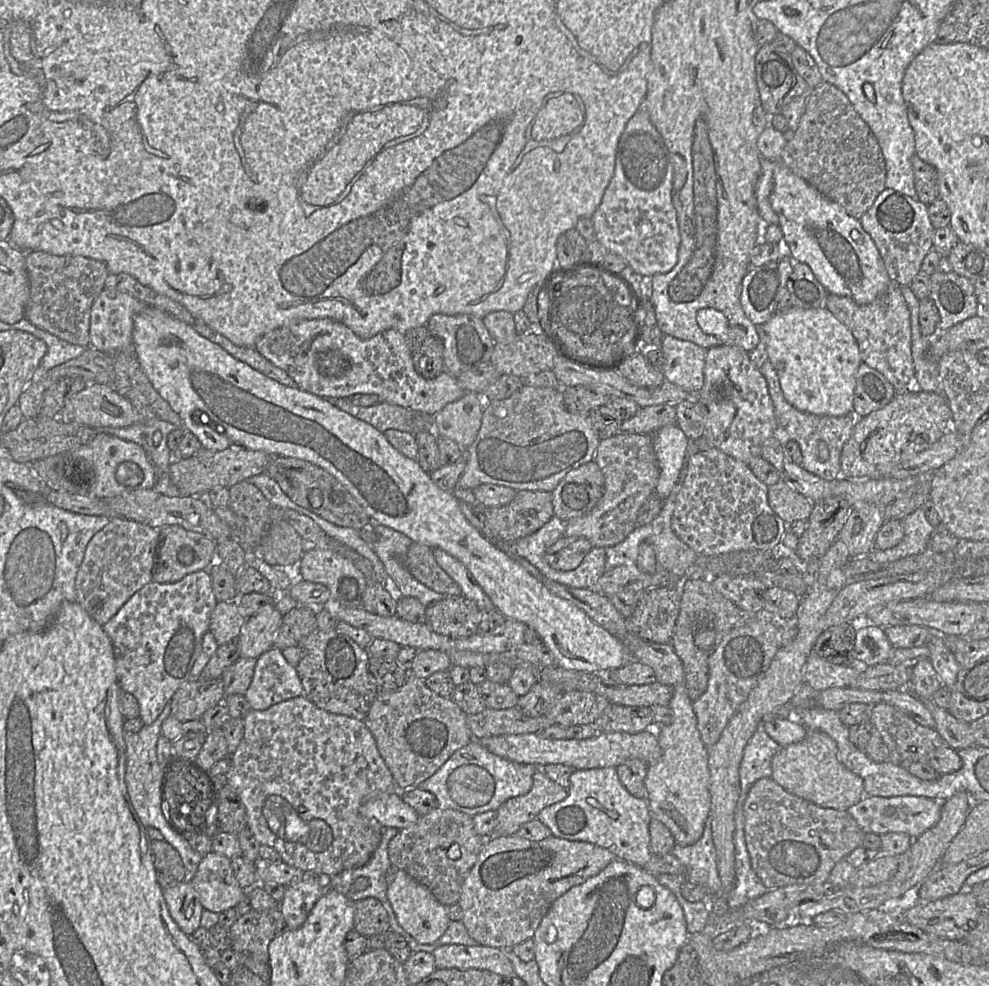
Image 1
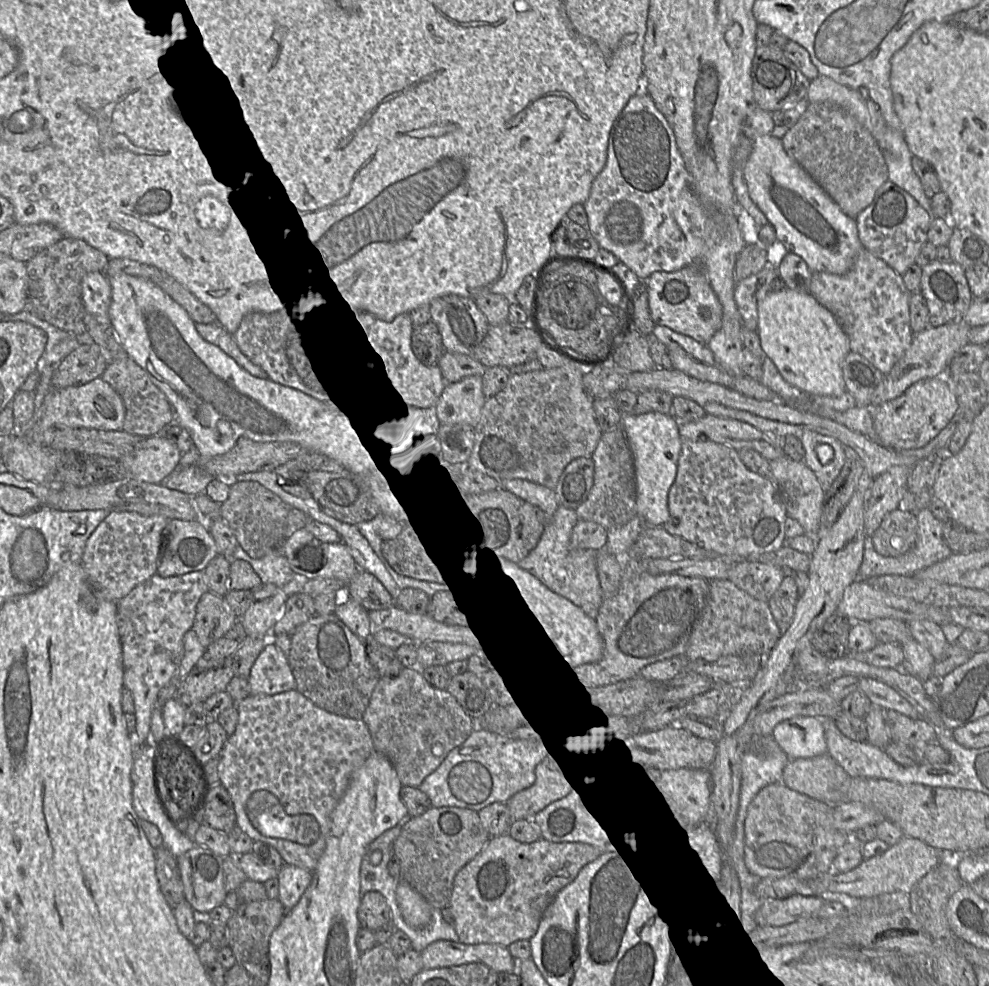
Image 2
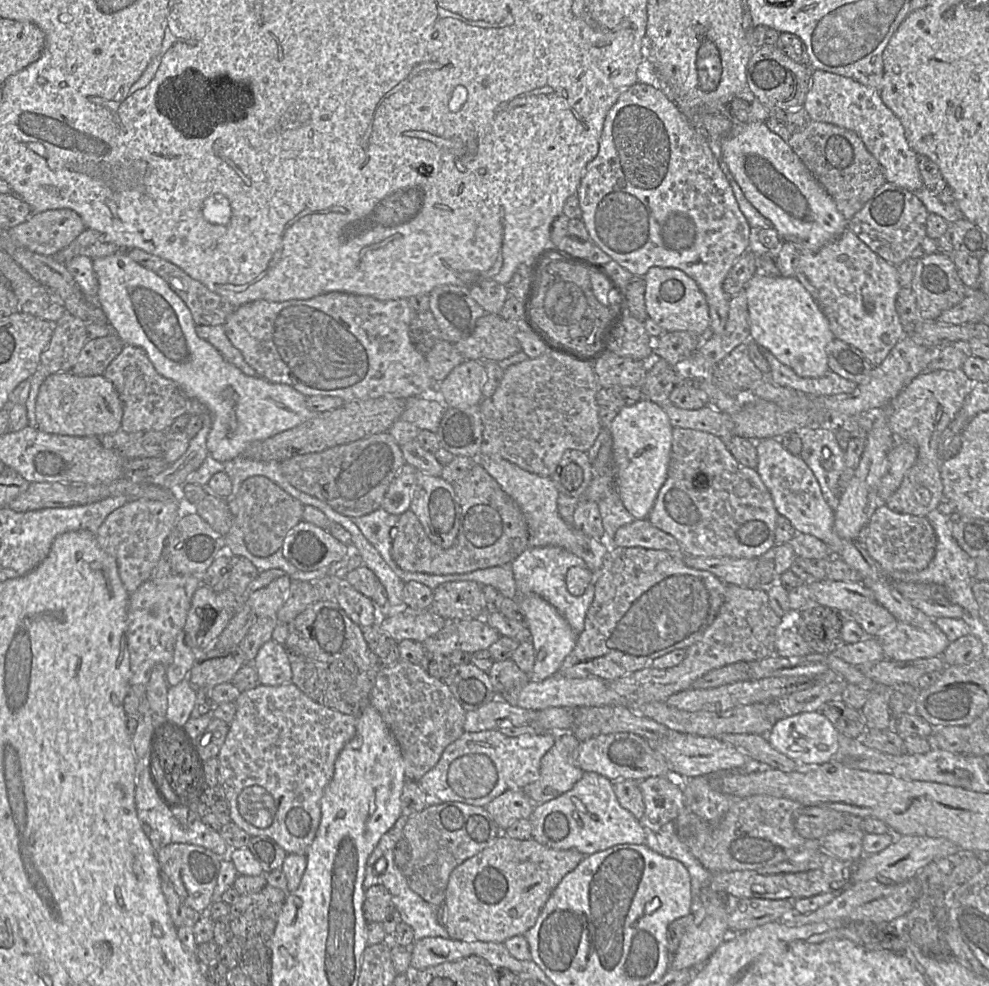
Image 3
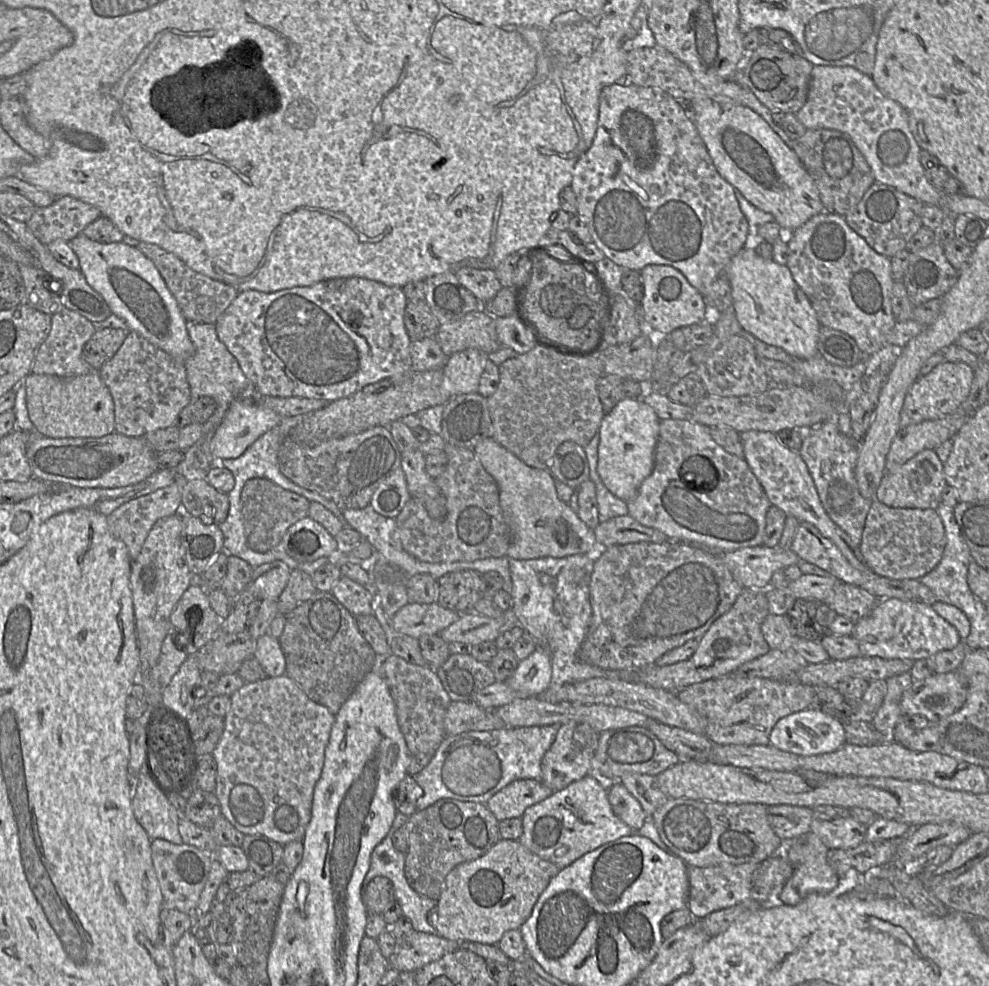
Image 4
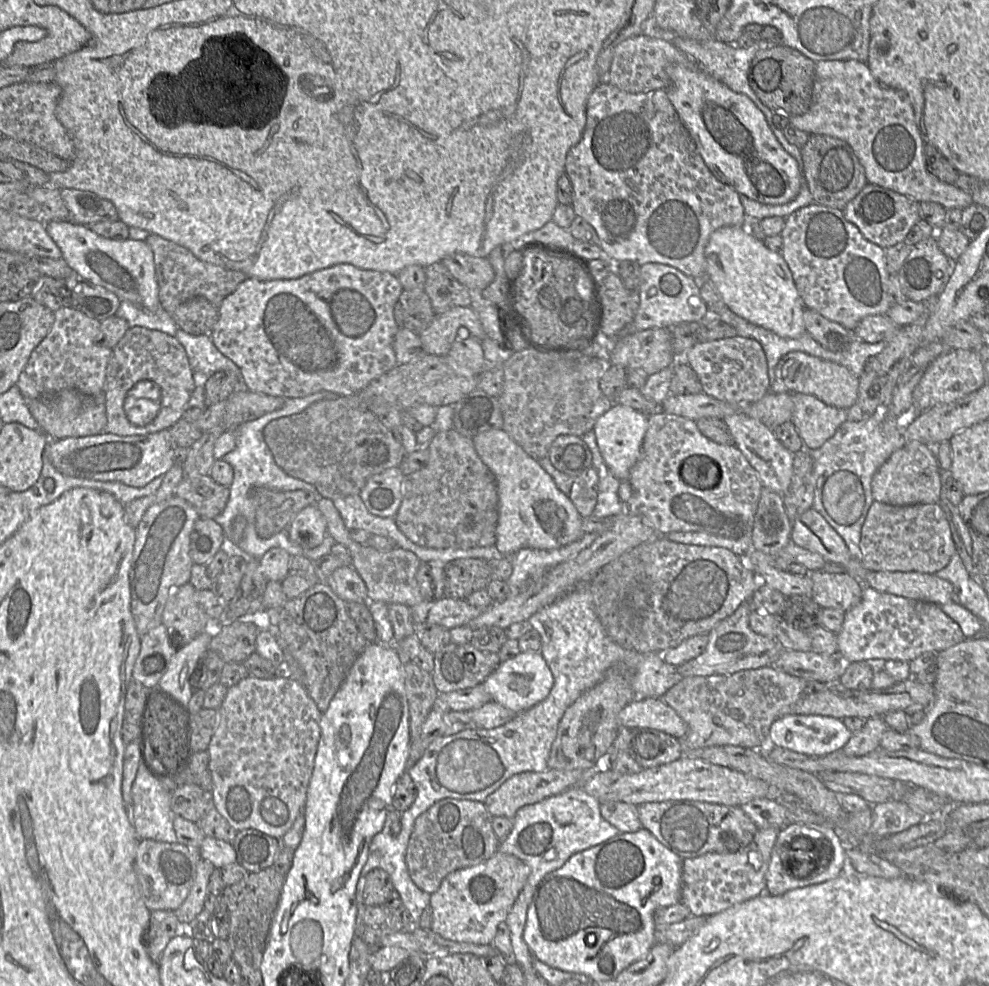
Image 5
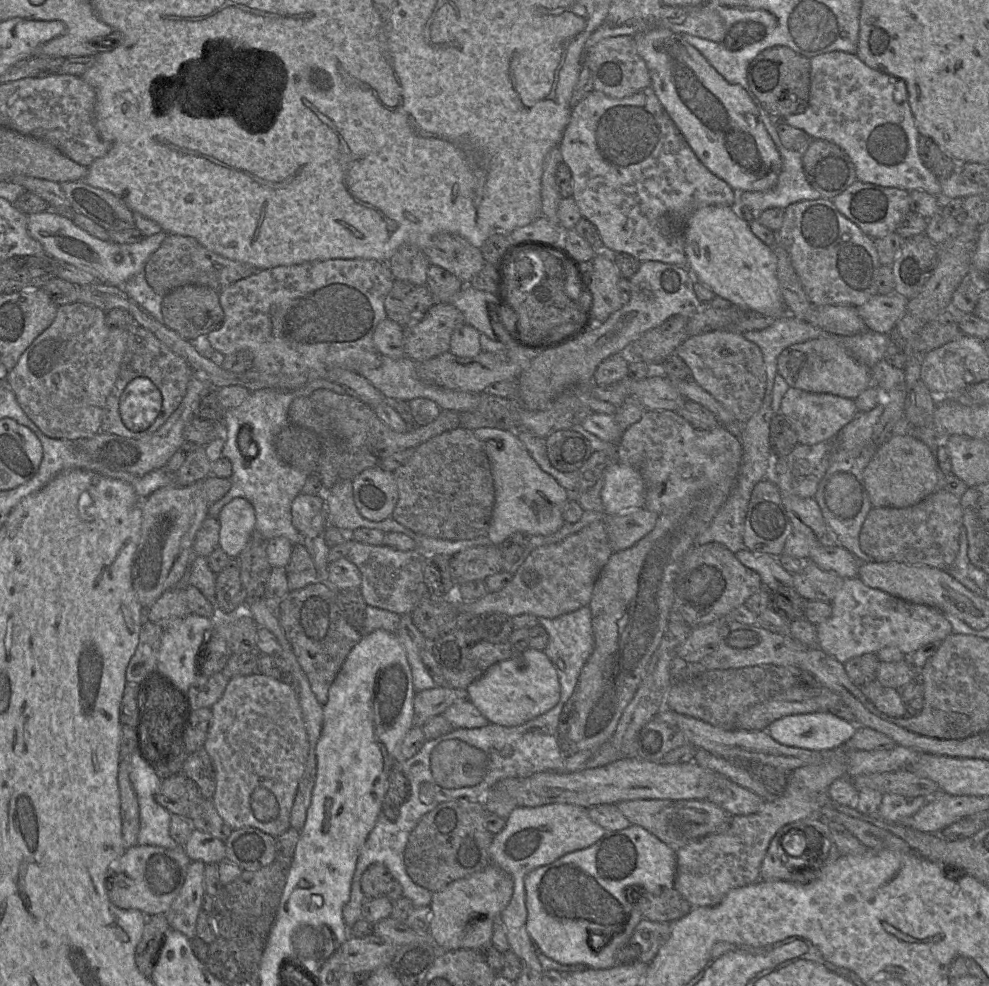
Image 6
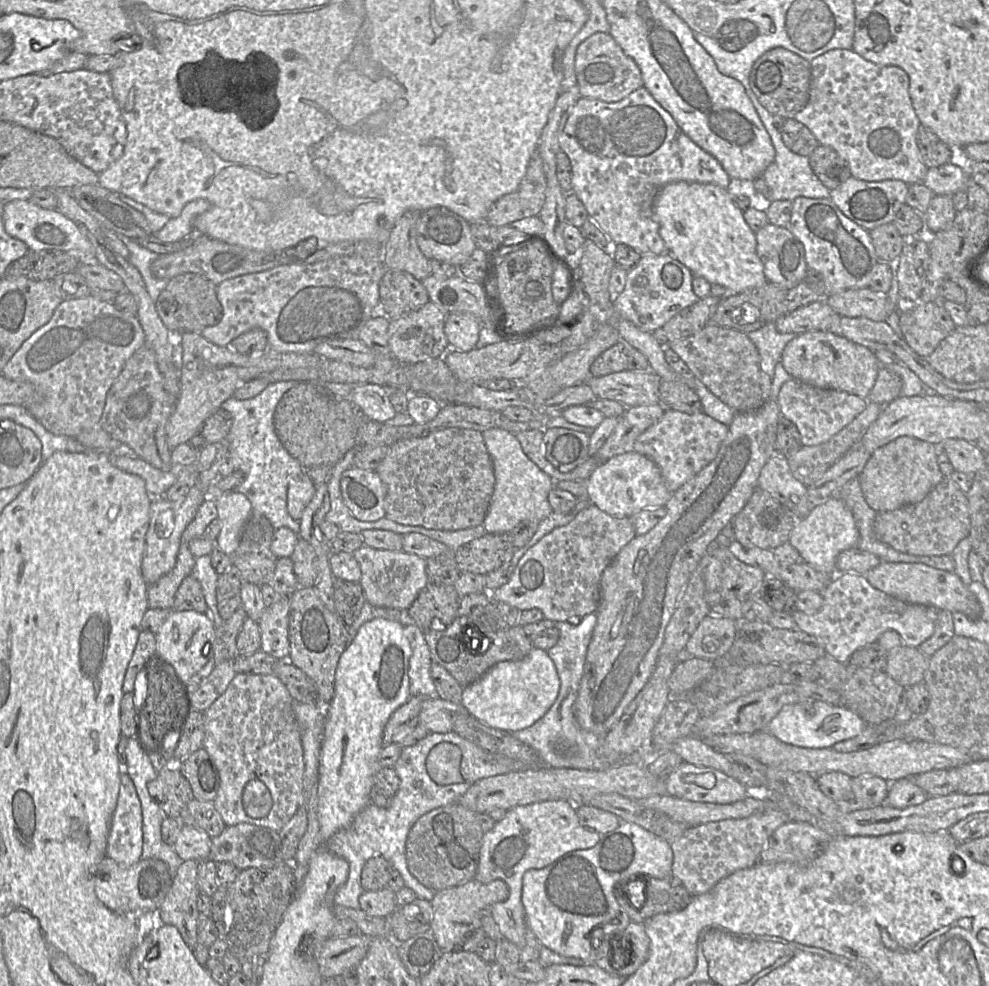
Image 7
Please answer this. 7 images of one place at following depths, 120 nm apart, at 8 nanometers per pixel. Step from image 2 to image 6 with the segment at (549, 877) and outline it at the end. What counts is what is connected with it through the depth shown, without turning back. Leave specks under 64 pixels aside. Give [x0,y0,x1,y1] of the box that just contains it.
[430,863,513,950]

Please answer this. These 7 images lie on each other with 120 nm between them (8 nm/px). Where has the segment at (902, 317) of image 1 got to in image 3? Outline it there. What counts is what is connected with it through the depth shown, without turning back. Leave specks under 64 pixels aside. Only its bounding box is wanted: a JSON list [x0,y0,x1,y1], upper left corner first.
[794,229,908,367]

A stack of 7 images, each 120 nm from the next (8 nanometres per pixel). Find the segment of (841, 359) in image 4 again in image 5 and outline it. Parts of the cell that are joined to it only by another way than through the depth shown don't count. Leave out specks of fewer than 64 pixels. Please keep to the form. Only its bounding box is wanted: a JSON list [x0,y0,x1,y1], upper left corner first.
[803,308,856,352]

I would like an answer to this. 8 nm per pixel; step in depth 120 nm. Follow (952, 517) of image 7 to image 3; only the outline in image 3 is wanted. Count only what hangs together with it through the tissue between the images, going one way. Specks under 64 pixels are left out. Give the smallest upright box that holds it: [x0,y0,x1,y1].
[864,503,937,572]

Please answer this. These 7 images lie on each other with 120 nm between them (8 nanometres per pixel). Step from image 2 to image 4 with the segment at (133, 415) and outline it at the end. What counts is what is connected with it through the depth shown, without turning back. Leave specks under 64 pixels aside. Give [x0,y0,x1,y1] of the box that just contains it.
[99,331,192,437]

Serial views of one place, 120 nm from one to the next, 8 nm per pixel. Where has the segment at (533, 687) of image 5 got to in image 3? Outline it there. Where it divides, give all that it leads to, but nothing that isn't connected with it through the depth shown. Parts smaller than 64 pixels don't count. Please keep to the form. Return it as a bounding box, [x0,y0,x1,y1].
[518,593,578,682]

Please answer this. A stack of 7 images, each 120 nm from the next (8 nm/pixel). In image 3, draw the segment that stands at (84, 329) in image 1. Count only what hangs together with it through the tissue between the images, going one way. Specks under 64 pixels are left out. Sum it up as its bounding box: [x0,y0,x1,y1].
[52,228,118,264]

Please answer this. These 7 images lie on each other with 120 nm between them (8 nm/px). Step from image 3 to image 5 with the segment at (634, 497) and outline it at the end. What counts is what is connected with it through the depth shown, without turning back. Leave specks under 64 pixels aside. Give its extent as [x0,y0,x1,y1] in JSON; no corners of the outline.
[593,403,648,481]

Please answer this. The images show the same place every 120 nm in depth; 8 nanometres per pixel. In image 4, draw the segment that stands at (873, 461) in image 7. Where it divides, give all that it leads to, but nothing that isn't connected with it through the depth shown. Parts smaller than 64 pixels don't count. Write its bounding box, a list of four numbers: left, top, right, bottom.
[874,449,946,509]

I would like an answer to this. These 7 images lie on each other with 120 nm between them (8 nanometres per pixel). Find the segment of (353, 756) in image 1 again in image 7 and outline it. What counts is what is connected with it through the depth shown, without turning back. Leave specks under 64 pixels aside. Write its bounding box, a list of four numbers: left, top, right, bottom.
[203,673,305,832]

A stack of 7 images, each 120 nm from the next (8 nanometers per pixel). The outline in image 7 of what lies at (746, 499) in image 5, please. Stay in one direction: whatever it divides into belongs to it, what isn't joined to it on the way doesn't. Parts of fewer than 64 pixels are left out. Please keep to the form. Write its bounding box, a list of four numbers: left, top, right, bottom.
[633,409,728,493]

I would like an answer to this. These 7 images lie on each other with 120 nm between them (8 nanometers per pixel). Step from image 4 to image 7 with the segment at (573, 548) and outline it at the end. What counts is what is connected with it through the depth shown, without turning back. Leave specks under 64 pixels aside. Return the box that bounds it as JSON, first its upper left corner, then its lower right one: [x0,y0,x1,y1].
[482,428,556,533]

